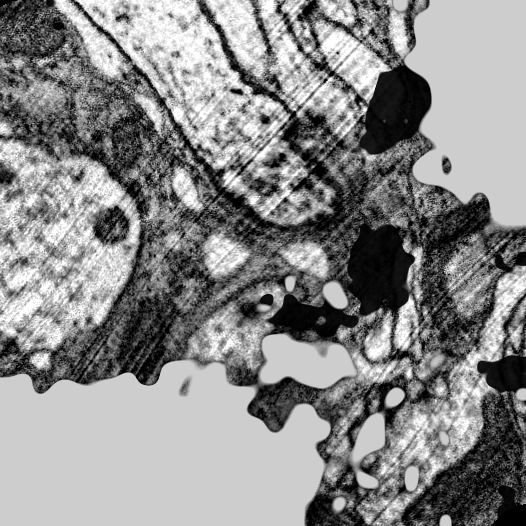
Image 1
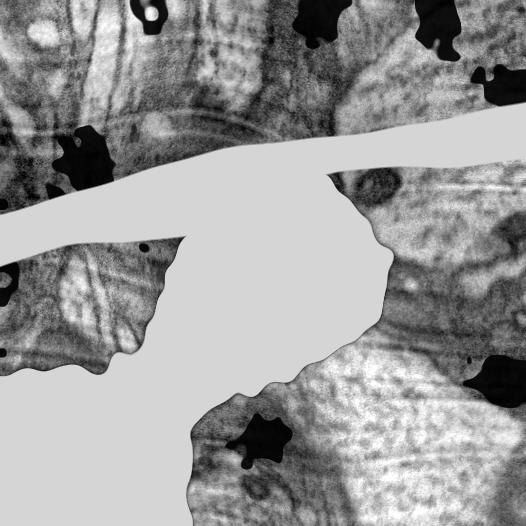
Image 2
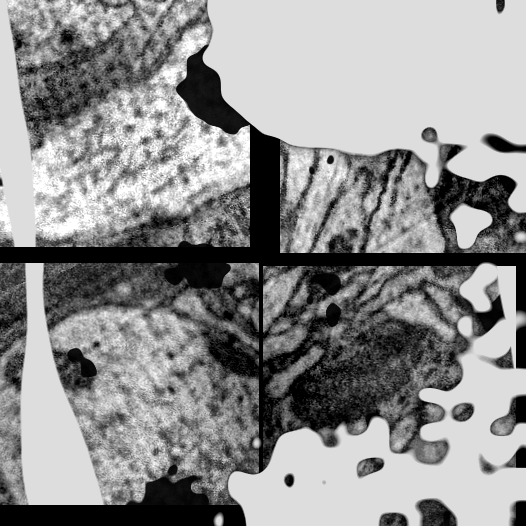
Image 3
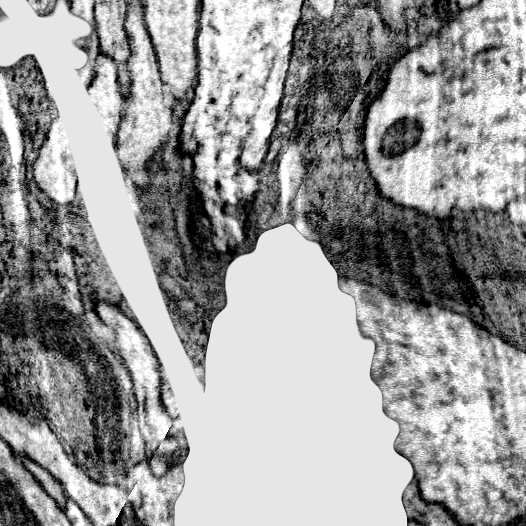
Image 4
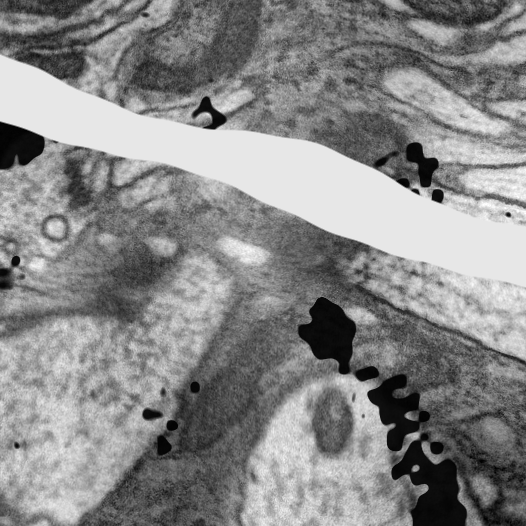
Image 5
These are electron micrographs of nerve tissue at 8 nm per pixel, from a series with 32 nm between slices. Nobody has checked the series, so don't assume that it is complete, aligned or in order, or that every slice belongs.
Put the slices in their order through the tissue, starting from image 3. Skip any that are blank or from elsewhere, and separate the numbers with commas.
3, 2, 5, 4, 1

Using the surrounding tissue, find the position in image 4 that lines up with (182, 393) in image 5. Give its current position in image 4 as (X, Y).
(414, 301)

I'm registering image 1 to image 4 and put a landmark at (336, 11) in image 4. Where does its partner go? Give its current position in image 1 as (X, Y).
(103, 75)

